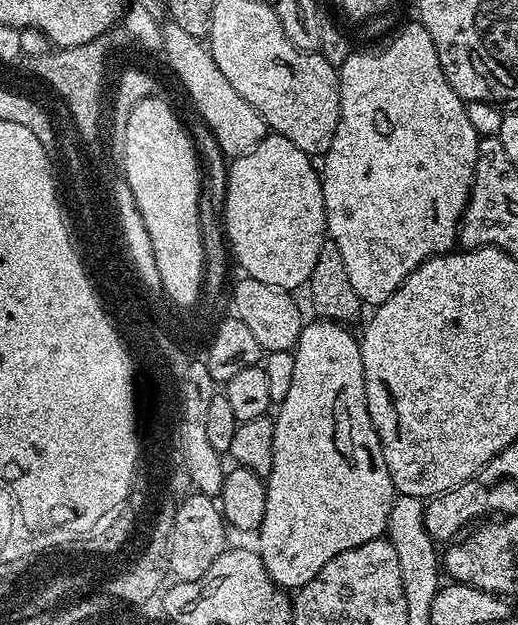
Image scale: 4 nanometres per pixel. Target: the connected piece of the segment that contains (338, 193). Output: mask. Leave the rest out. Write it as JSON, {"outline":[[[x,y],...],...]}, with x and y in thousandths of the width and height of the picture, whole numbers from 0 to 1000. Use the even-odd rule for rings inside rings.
{"outline":[[[797,35],[761,50],[741,66],[737,77],[722,83],[691,83],[681,80],[654,110],[654,202],[647,202],[647,221],[639,221],[639,234],[629,240],[616,262],[624,323],[627,325],[627,362],[633,382],[654,394],[654,406],[662,406],[662,426],[670,426],[670,445],[678,445],[678,458],[685,458],[685,470],[693,470],[699,483],[712,490],[737,486],[770,458],[801,434],[815,419],[832,410],[851,410],[857,403],[876,402],[886,384],[890,344],[905,322],[905,306],[913,296],[917,278],[917,253],[921,251],[923,216],[917,202],[902,190],[900,162],[886,158],[878,144],[863,131],[855,118],[855,106],[847,106],[847,86],[840,80],[840,67],[832,67],[832,54],[809,35]]]}

